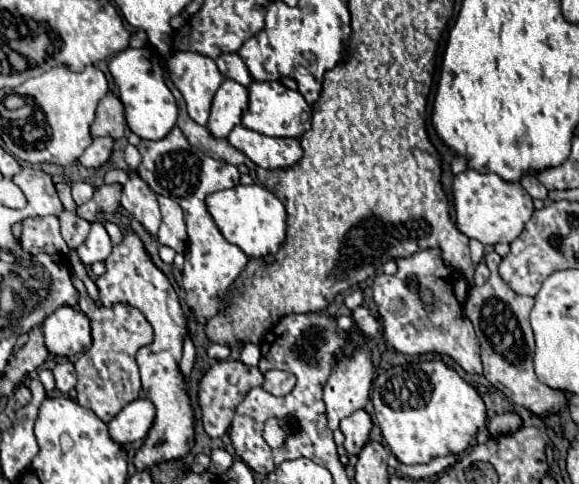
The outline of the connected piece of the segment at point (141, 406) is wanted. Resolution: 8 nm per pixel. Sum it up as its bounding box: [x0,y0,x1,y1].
[108,398,156,446]

